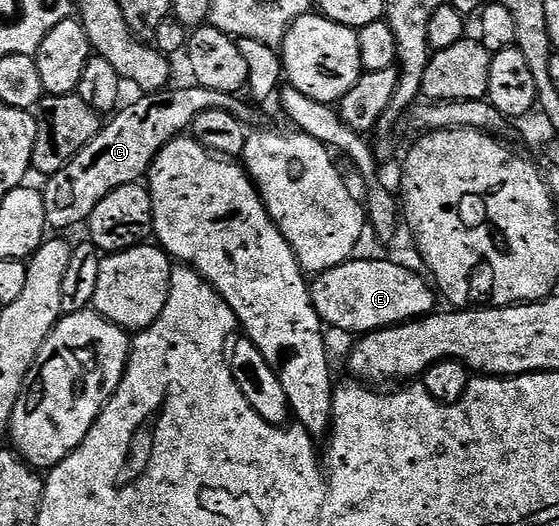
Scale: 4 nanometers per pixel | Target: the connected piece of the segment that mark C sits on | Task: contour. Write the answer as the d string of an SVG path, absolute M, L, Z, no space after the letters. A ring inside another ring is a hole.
M199 85L191 86L180 89L172 87L161 92L151 92L141 96L142 99L138 100L133 107L126 108L127 106L125 106L123 109L117 110L101 126L100 132L78 151L66 166L60 168L47 180L48 188L43 188L42 194L44 208L48 214L49 228L72 227L75 223L83 224L102 197L110 194L115 187L123 187L126 183L137 182L147 172L156 152L171 139L187 132L184 130L190 125L193 126L198 115L210 109L231 110L233 108L231 96L218 91L206 90Z

